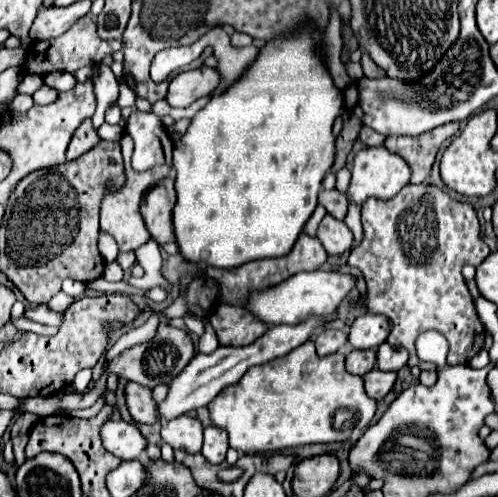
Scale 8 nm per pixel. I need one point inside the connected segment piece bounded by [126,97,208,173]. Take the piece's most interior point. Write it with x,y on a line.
152,146

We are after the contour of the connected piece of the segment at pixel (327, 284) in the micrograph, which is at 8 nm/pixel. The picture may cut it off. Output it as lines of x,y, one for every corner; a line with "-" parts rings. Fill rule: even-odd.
318,269
318,271
312,271
312,273
296,273
288,281
272,287
264,293
252,293
252,297
248,301
248,309
268,325
280,325
280,323
296,325
310,315
326,317
326,315
334,313
338,309
340,301
354,287
356,287
356,277
352,277
348,273
340,273
340,271

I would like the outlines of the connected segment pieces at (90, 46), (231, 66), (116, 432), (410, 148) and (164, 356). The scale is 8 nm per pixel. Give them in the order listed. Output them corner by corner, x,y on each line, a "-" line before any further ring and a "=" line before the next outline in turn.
87,15
74,23
64,35
56,37
50,41
50,49
46,51
46,61
42,65
28,65
24,63
26,73
36,73
36,75
48,75
52,71
68,71
74,73
80,67
96,67
104,55
112,55
114,51
120,49
118,41
104,41
97,35
97,26
=
214,27
208,31
208,45
214,49
214,57
218,59
216,71
220,71
220,87
216,87
216,93
226,91
242,73
244,69
256,59
258,49
252,47
232,47
230,35
222,27
=
108,419
108,423
104,423
100,431
100,437
102,437
104,449
122,461
140,459
148,443
138,431
138,427
122,419
=
446,123
418,137
388,137
384,147
406,159
412,169
410,183
424,183
432,171
440,145
456,135
458,129
458,123
=
160,323
152,341
124,349
116,359
112,359
108,363
108,371
116,373
118,377
124,377
126,381
136,381
136,383
152,389
160,383
168,385
190,363
192,357
194,357
194,343
188,337
188,333
182,329
176,329
168,323

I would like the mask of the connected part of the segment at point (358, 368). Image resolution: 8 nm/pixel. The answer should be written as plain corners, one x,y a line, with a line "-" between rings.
354,349
346,355
346,369
352,375
366,375
374,367
376,367
376,349
366,349
366,351

